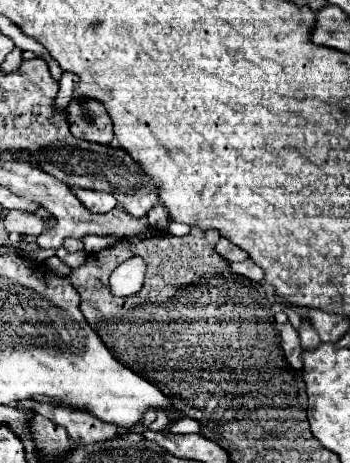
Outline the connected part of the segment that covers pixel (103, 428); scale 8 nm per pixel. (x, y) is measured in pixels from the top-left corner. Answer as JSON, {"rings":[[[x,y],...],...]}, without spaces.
{"rings":[[[23,399],[17,403],[25,411],[35,411],[53,423],[65,427],[75,445],[81,443],[101,443],[117,435],[113,423],[105,423],[87,411],[73,411],[73,407],[57,407],[57,403],[37,403],[33,399]]]}

